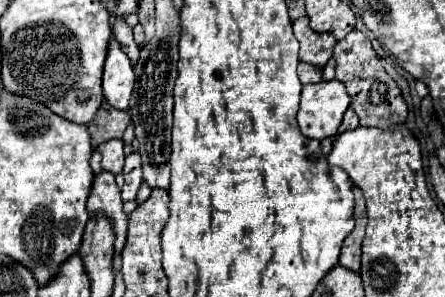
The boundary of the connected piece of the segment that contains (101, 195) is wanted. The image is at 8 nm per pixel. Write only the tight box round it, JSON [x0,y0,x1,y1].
[87,170,127,254]

